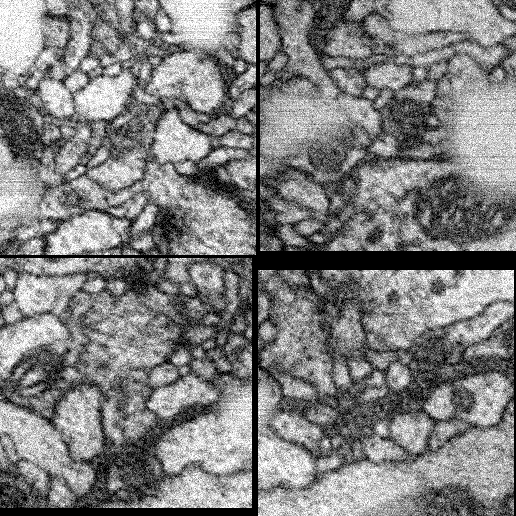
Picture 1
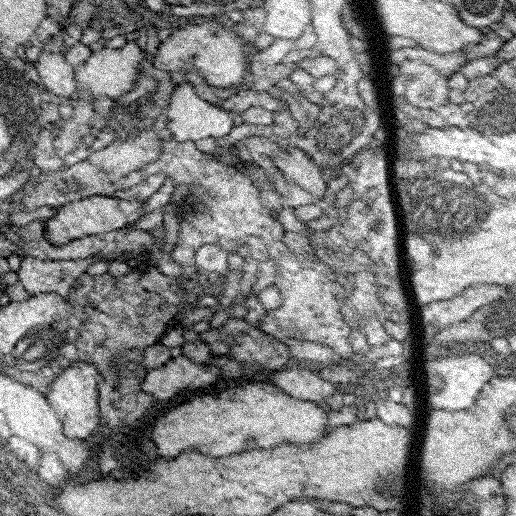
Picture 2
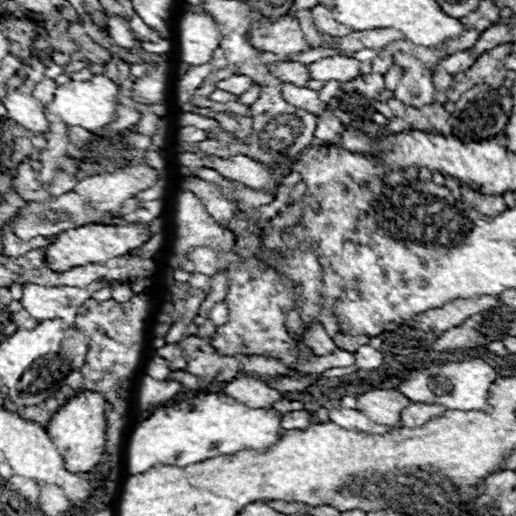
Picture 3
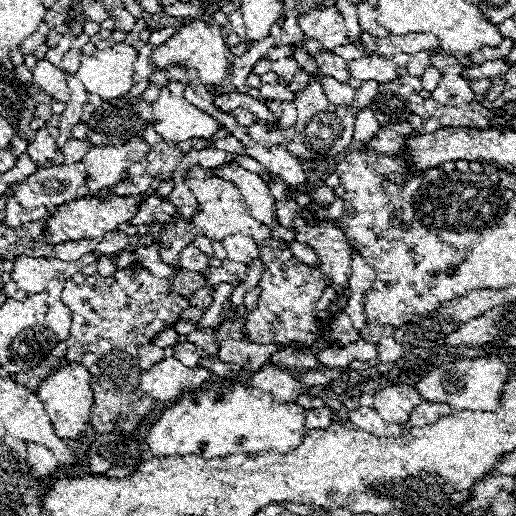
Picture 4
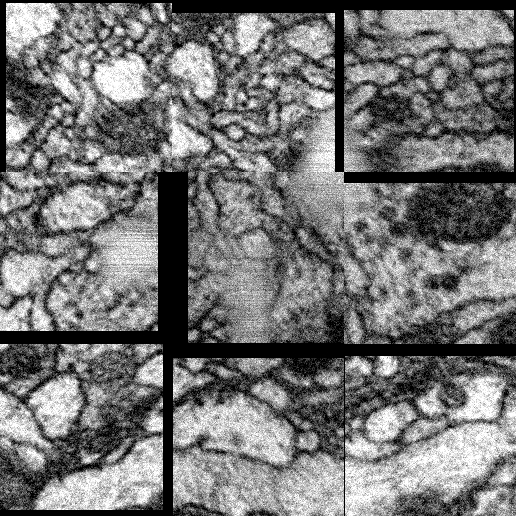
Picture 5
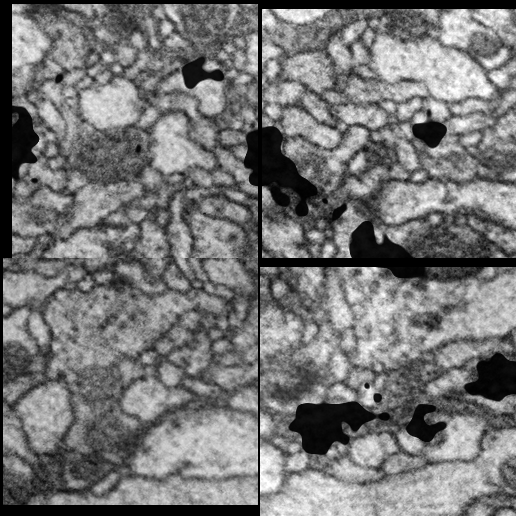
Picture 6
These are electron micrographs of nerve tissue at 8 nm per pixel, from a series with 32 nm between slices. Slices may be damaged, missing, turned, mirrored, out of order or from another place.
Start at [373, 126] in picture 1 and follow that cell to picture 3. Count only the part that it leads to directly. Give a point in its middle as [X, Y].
[306, 99]

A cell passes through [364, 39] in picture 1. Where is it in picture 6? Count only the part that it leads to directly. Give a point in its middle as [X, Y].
[313, 69]

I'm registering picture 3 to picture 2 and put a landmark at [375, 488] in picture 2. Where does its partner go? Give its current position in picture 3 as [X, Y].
[332, 487]

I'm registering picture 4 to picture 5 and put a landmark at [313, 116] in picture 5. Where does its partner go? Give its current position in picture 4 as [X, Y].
[331, 109]

